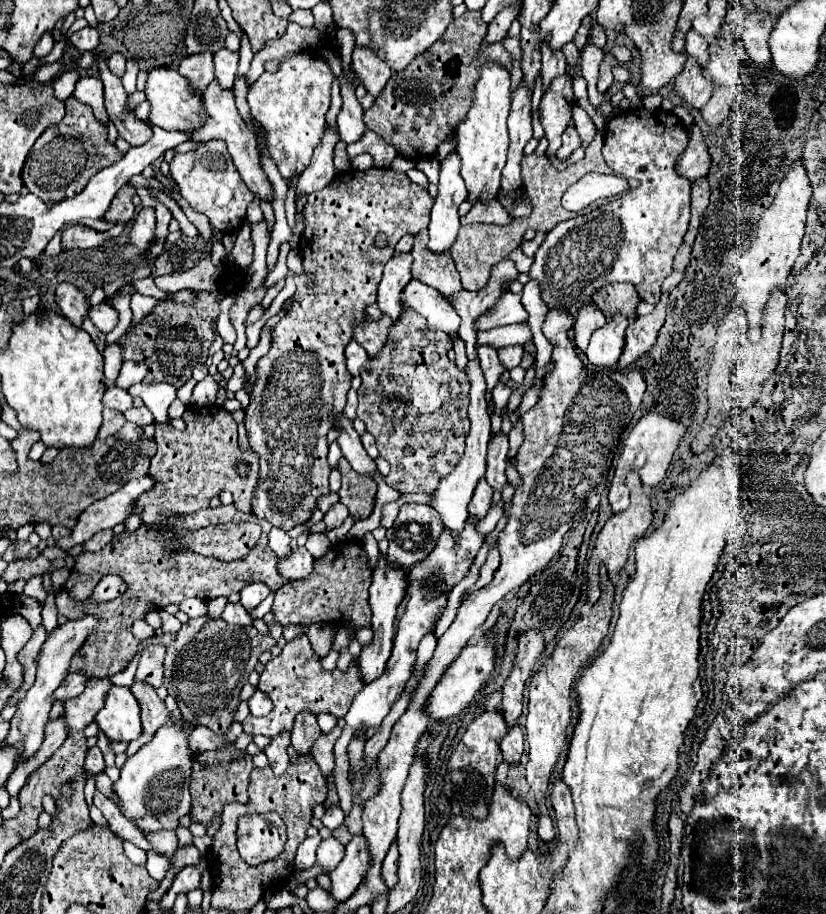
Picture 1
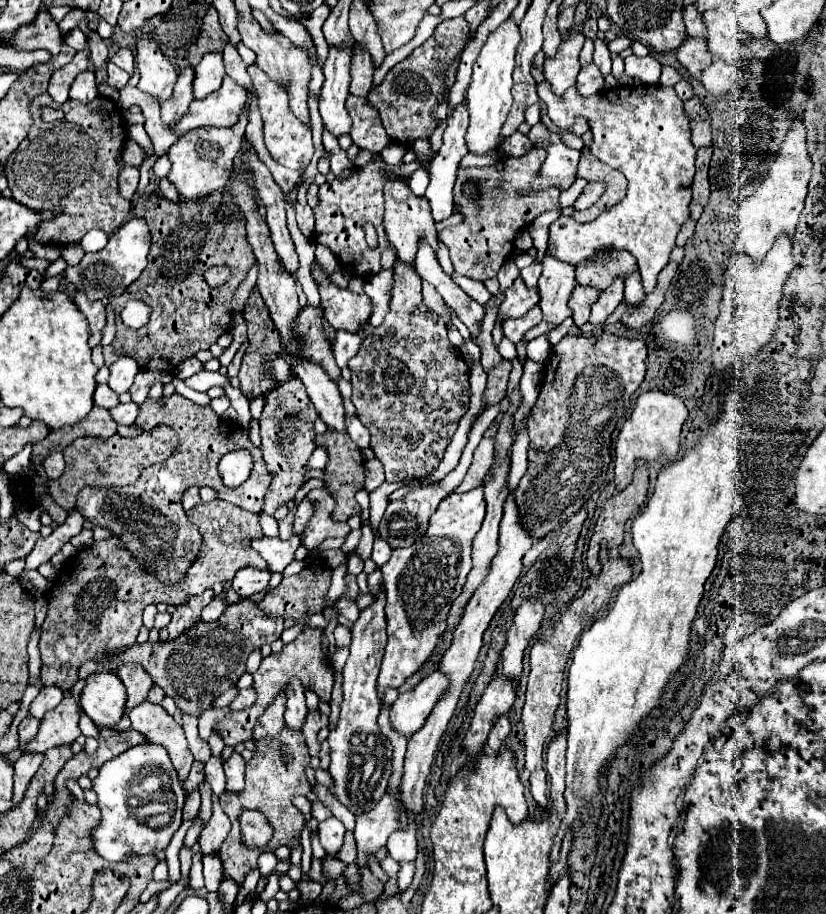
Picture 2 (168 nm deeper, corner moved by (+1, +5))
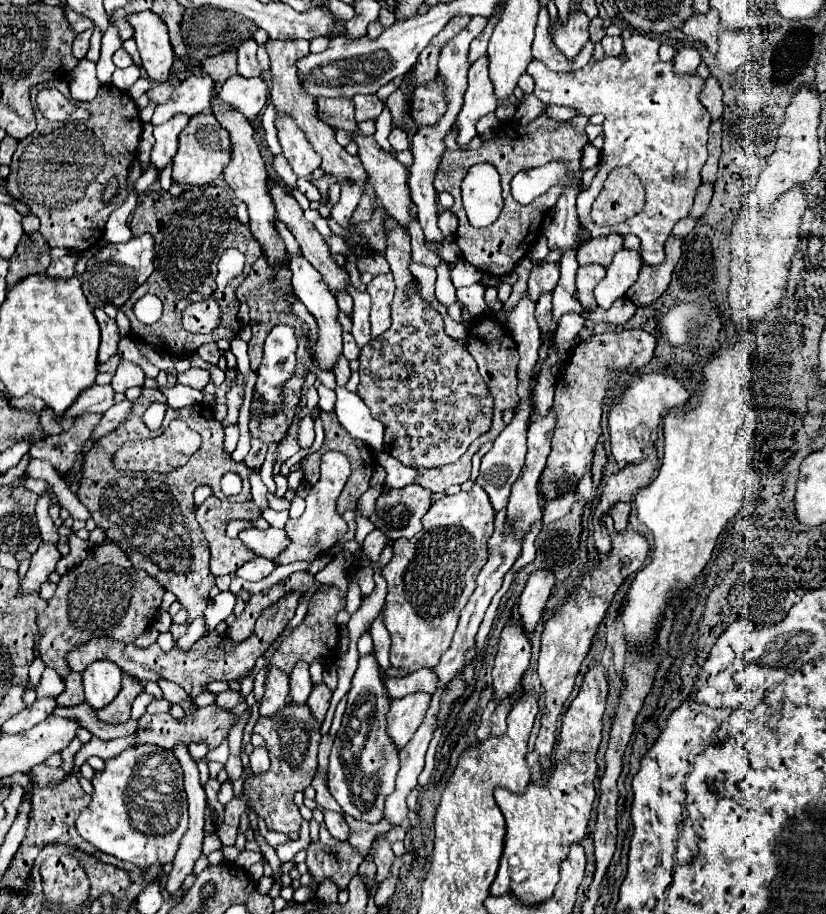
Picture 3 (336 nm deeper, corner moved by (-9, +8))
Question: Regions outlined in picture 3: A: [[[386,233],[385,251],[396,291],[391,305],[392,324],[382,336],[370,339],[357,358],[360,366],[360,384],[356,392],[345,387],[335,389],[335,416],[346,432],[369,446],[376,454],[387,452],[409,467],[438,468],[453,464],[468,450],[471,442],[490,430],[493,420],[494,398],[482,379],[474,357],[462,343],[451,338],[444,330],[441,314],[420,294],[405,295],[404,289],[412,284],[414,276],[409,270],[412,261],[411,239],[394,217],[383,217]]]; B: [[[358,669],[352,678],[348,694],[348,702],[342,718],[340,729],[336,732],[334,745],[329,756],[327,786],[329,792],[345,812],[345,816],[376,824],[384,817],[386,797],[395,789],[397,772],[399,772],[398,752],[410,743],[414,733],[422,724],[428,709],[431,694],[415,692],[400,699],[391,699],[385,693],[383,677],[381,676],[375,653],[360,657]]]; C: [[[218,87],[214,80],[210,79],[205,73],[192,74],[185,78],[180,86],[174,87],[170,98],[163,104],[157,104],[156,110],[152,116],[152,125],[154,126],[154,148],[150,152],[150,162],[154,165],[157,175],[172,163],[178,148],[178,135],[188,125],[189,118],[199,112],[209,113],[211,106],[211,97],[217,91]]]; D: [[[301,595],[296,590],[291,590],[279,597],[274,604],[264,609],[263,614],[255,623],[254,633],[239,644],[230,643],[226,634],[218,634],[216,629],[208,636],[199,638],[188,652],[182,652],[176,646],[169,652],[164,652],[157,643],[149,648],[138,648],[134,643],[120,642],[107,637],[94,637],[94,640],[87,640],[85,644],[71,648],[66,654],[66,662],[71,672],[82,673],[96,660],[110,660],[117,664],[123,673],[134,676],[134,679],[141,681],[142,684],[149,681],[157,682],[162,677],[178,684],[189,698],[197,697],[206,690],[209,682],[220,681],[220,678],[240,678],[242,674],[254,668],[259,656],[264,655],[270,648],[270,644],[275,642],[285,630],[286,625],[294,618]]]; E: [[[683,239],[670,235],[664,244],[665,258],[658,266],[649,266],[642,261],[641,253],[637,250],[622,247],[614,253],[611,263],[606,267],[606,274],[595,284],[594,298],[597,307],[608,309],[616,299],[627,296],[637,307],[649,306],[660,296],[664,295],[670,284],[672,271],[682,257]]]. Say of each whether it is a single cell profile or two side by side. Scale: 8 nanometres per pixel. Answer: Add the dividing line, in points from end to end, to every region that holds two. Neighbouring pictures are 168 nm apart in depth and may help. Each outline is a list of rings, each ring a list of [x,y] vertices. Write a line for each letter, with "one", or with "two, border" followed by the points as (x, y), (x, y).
A: two, border (357, 392), (357, 395), (368, 408), (370, 414), (384, 429), (384, 451)
B: two, border (391, 699), (385, 714), (385, 734), (398, 750)
C: two, border (191, 116), (187, 114), (175, 115), (163, 123), (154, 126)
D: one
E: two, border (643, 263), (635, 279), (625, 295)

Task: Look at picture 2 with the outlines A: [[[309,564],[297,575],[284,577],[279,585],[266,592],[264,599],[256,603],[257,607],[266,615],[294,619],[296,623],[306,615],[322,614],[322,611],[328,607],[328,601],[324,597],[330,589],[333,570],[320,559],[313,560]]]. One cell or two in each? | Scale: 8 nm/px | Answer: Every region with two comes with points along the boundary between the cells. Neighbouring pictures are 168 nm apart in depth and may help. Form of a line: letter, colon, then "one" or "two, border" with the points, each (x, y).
A: one

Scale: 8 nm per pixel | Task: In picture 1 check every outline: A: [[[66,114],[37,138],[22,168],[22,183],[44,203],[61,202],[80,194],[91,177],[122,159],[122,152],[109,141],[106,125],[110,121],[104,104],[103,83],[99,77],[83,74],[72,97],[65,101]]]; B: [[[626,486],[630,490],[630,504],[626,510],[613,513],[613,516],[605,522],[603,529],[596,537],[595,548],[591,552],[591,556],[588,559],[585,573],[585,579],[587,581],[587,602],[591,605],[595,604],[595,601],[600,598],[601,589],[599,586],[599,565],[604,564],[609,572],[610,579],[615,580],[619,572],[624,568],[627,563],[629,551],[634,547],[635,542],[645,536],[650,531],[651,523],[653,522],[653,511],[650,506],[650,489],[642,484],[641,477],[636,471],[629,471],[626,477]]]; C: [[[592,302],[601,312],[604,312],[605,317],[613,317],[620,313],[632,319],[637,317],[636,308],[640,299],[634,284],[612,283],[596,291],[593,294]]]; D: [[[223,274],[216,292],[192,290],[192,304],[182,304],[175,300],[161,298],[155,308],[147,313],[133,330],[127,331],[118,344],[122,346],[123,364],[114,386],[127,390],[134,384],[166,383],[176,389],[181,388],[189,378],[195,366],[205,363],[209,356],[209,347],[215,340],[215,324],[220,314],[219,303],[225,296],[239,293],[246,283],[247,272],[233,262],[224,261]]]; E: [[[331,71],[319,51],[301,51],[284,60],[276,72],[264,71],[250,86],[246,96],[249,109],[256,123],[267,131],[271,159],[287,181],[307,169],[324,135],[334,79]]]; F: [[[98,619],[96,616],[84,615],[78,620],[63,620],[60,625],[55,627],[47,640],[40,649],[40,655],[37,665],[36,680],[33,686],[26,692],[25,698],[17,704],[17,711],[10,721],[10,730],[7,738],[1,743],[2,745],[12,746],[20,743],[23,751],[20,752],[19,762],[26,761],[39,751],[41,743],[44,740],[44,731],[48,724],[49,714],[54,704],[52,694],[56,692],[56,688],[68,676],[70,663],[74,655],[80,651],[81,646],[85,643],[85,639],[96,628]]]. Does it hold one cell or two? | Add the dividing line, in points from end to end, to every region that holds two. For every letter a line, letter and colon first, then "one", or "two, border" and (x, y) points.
A: two, border (72, 97), (74, 96), (86, 104), (95, 118), (105, 125)
B: one
C: one
D: two, border (124, 361), (133, 360), (144, 364), (146, 373), (142, 381)
E: one
F: one

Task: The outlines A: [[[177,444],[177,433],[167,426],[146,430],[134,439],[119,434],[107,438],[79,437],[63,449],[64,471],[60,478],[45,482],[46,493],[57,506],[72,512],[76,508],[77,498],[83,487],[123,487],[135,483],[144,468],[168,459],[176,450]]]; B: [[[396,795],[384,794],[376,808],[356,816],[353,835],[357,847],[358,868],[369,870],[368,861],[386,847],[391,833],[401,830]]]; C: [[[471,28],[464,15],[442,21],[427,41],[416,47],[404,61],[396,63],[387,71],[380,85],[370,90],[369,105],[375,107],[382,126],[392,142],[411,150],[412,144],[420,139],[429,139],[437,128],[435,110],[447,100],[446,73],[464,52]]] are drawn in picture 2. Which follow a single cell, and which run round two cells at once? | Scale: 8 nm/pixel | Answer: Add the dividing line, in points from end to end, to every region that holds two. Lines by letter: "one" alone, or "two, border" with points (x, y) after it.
A: one
B: one
C: one

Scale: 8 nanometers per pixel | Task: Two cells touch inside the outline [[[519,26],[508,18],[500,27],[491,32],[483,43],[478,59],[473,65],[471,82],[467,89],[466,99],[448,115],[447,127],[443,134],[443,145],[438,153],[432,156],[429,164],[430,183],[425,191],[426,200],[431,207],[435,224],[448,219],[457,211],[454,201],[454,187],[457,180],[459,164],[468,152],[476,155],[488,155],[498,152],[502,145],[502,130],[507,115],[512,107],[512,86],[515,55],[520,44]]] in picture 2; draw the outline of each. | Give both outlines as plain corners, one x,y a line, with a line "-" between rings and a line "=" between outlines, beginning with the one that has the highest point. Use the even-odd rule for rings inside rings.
508,18
491,32
473,65
471,82
465,99
469,118
465,142
470,153
488,155
488,153
498,152
502,145
503,125
513,103
511,89
514,85
515,55
520,41
519,26
=
464,100
462,104
455,107
453,112
448,115
447,127
445,129
445,133
443,134
443,145
440,147
438,153
430,159
431,163
429,164
428,170
430,183
423,197
426,197
426,200
429,201
432,218
437,225
452,216
453,212
457,211
454,201
454,187
457,180
459,164
464,155
469,152
468,148
466,148
465,142
468,119
467,102

